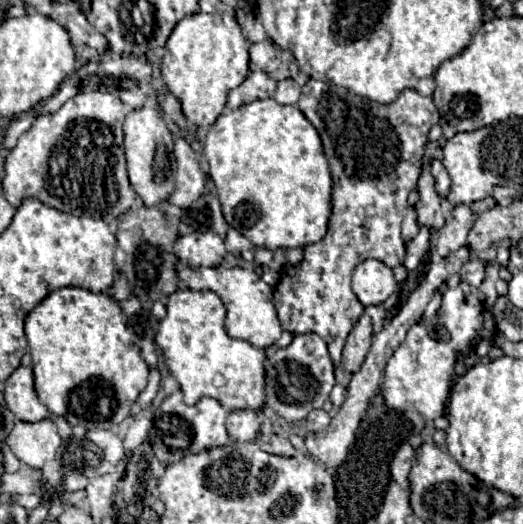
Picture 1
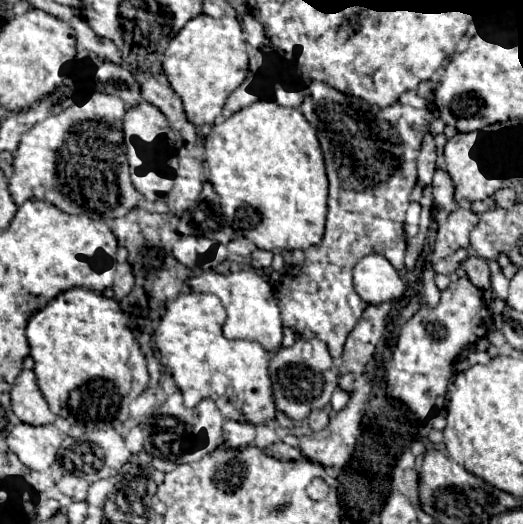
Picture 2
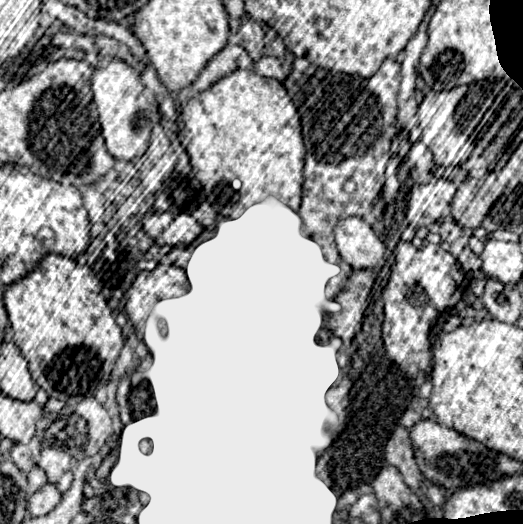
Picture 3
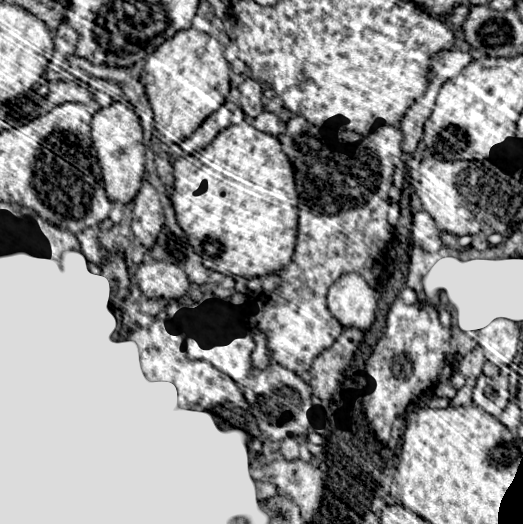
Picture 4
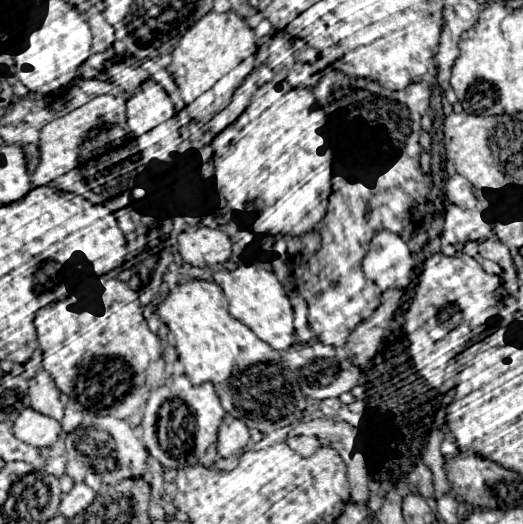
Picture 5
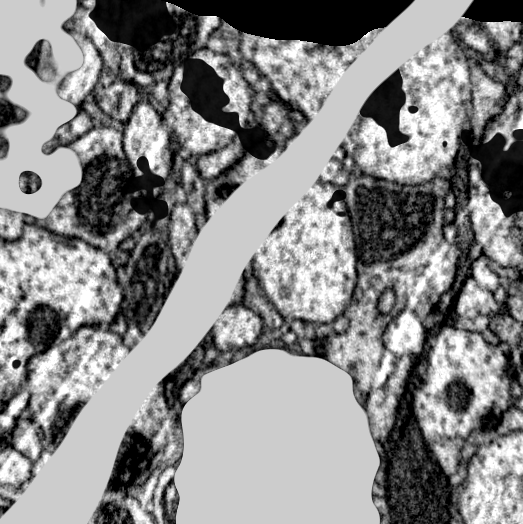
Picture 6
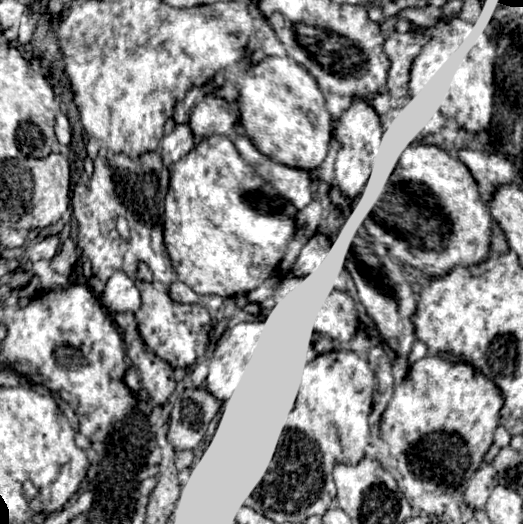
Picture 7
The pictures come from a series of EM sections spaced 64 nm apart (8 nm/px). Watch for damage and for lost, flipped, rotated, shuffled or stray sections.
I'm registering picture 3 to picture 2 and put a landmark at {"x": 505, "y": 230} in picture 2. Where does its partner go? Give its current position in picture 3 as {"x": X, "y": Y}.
{"x": 476, "y": 199}

